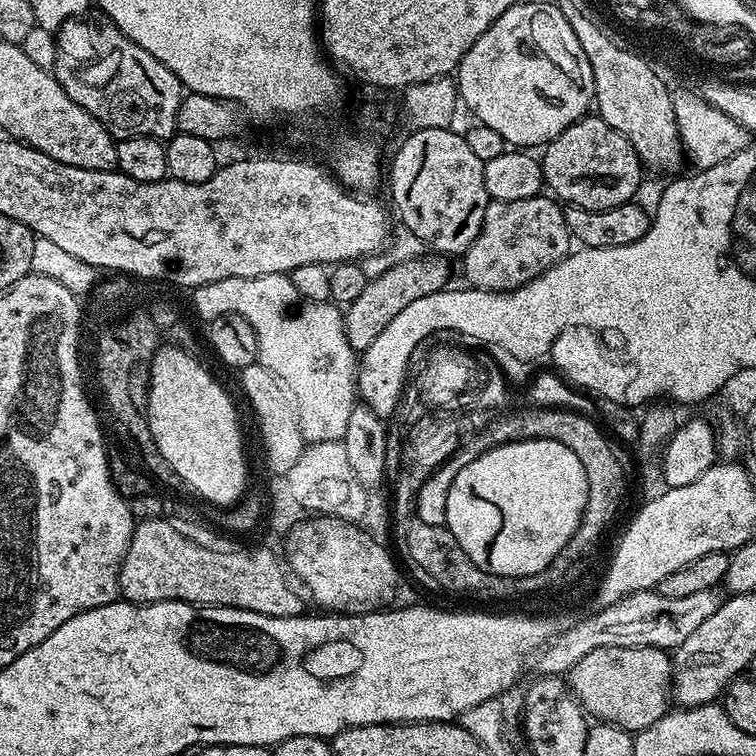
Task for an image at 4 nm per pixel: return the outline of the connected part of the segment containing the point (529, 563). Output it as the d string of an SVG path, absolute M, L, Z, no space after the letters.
M546 438L509 440L479 454L481 456L468 460L468 465L459 471L450 486L446 501L446 527L471 562L484 573L519 578L545 572L566 542L570 542L584 516L588 483L582 462L578 462L577 456L567 446L562 446L562 442Z

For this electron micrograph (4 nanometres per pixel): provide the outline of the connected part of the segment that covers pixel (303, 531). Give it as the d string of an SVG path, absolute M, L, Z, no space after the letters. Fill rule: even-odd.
M313 515L293 528L288 541L288 560L297 578L308 587L310 600L312 595L313 602L321 604L325 613L361 616L363 612L378 612L389 607L387 599L392 590L392 570L398 566L397 561L387 552L387 547L364 532L359 523L339 520L338 517Z

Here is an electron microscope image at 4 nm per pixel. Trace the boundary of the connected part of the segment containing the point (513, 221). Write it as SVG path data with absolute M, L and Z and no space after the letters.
M551 195L518 198L516 202L489 200L478 238L462 253L469 285L487 292L509 292L550 270L573 247L564 208Z

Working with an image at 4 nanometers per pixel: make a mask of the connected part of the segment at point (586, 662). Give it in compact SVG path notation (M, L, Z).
M602 646L567 673L568 687L593 721L613 724L630 733L654 726L670 708L672 658L665 649L650 646Z

